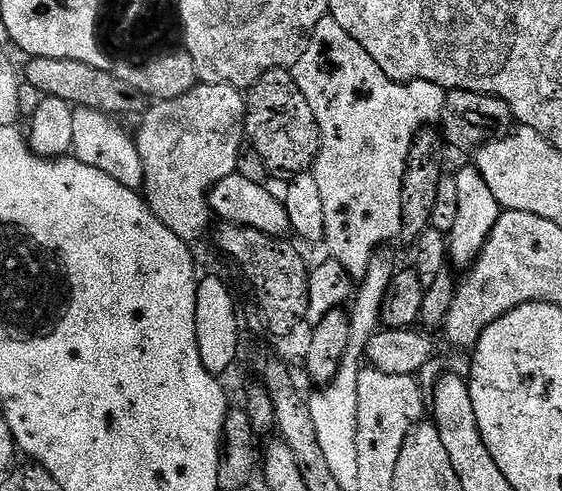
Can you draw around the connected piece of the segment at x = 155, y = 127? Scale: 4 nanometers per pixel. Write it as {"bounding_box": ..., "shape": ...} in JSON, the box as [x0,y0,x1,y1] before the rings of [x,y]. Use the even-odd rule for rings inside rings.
{"bounding_box":[134,82,246,240],"shape":[[[204,82],[182,96],[165,98],[165,102],[160,102],[157,106],[149,105],[143,111],[139,119],[140,131],[135,131],[134,134],[137,150],[144,162],[142,194],[154,216],[158,216],[158,220],[162,220],[170,232],[182,239],[193,240],[207,228],[208,221],[213,221],[214,218],[212,209],[208,206],[208,193],[214,184],[218,184],[218,180],[226,180],[226,176],[237,173],[240,149],[246,146],[246,98],[237,87],[228,86],[224,82]]]}

